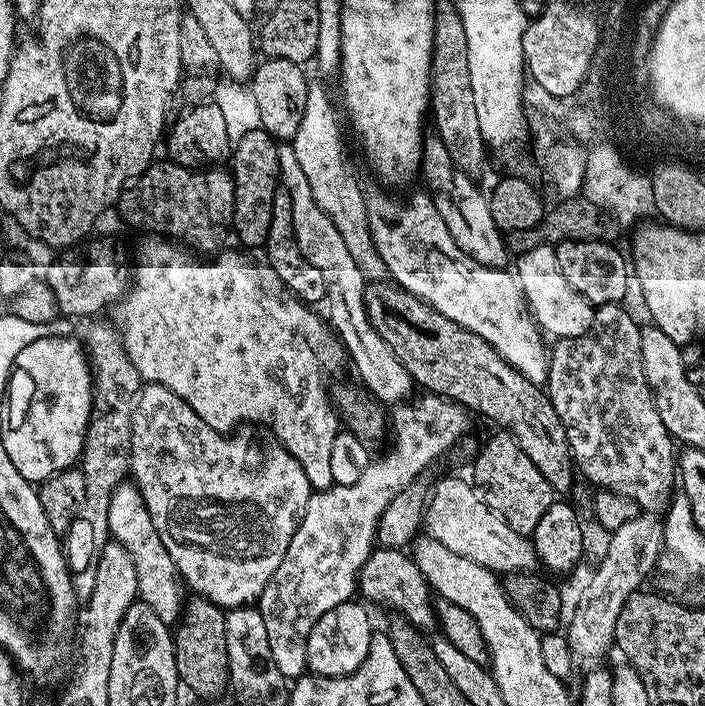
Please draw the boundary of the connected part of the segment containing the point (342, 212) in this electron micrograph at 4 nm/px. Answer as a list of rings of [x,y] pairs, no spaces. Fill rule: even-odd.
[[[311,79],[307,88],[306,109],[302,116],[302,123],[298,128],[297,134],[291,140],[294,156],[301,163],[301,169],[305,172],[306,178],[309,179],[310,190],[313,191],[314,200],[326,214],[330,215],[330,220],[338,226],[342,238],[345,239],[345,245],[349,248],[349,253],[353,255],[354,260],[363,270],[367,279],[383,279],[387,273],[387,268],[381,260],[381,256],[374,246],[373,236],[369,232],[368,219],[366,218],[365,191],[361,190],[357,180],[352,176],[344,162],[344,154],[340,144],[342,136],[338,118],[331,100],[325,88],[314,79]]]

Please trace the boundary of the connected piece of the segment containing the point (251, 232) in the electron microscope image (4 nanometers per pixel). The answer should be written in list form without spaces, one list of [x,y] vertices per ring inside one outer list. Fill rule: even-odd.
[[[253,126],[253,128],[249,130],[249,132],[242,133],[240,136],[240,141],[238,141],[237,144],[235,141],[234,147],[231,149],[230,152],[230,171],[232,173],[232,181],[234,182],[234,186],[236,187],[236,189],[234,190],[234,218],[232,219],[232,232],[234,233],[235,239],[237,236],[237,238],[240,239],[246,247],[263,249],[268,243],[268,235],[270,234],[270,218],[274,214],[274,194],[276,193],[276,189],[281,187],[280,167],[278,166],[277,141],[271,134],[264,131],[264,129],[259,126]]]

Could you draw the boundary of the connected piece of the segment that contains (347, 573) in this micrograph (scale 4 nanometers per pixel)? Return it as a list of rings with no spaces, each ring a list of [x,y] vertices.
[[[420,394],[407,402],[401,402],[391,409],[390,432],[392,428],[392,445],[385,456],[377,455],[358,482],[350,486],[333,484],[331,488],[313,491],[304,517],[296,527],[294,538],[290,538],[290,546],[286,550],[286,558],[274,570],[266,590],[261,594],[258,607],[262,619],[266,622],[266,634],[270,637],[270,650],[274,653],[274,662],[278,670],[286,678],[299,678],[309,671],[308,666],[308,635],[310,630],[334,606],[349,603],[357,595],[362,566],[370,558],[376,544],[378,522],[386,510],[386,506],[396,496],[401,495],[408,487],[435,462],[444,456],[464,436],[468,428],[470,413],[461,404],[456,404],[444,396]]]

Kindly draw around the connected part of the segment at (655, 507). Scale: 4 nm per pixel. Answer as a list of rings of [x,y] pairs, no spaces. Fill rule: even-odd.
[[[602,304],[596,308],[596,317],[590,326],[590,330],[586,330],[586,334],[575,336],[574,338],[566,338],[565,340],[557,339],[556,344],[550,348],[550,359],[548,362],[548,382],[546,391],[548,400],[554,406],[554,414],[558,414],[558,418],[562,422],[562,426],[566,430],[566,438],[568,445],[572,447],[572,460],[580,467],[580,472],[595,487],[600,490],[609,492],[617,492],[618,494],[626,494],[626,498],[634,498],[634,502],[638,502],[641,510],[646,512],[659,513],[661,510],[667,509],[672,503],[674,489],[678,484],[678,452],[674,447],[674,441],[670,433],[666,430],[666,426],[662,426],[662,418],[658,418],[658,410],[652,401],[652,391],[646,382],[646,370],[642,370],[642,342],[640,341],[641,325],[636,324],[636,320],[630,313],[620,304]]]

